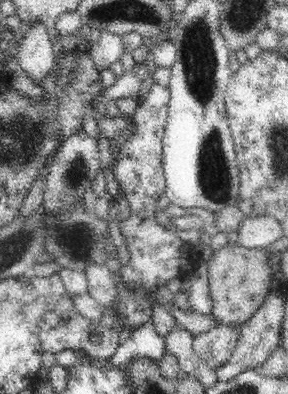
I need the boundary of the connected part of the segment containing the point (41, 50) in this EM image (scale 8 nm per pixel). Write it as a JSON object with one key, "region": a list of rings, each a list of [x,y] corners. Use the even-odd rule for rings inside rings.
{"region":[[[32,22],[23,29],[24,36],[22,40],[18,40],[16,57],[22,70],[38,85],[38,82],[50,75],[50,70],[56,65],[52,42],[46,26],[41,22]]]}

